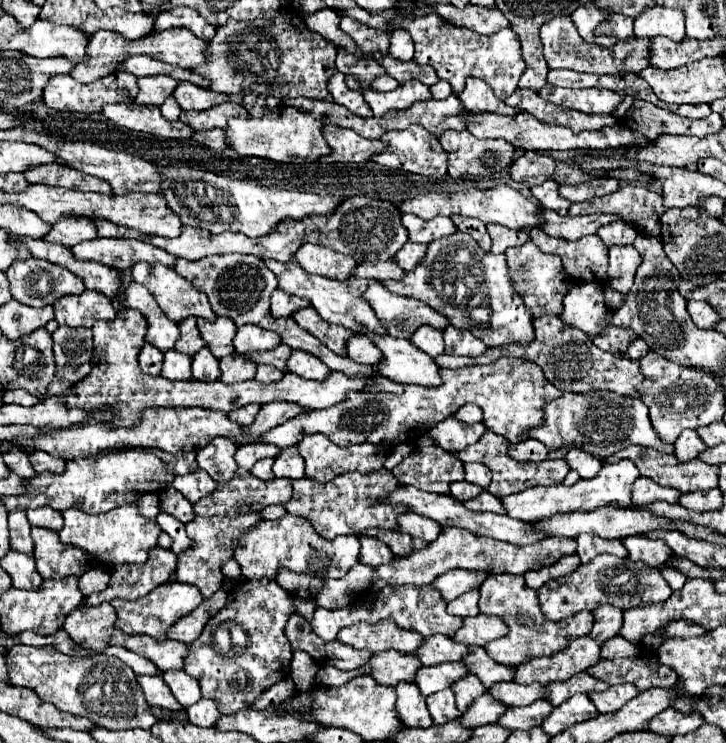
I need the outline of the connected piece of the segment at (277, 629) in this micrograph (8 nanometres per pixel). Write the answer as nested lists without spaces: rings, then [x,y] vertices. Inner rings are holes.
[[[243,581],[229,591],[227,605],[217,615],[213,615],[213,619],[209,619],[199,639],[195,639],[193,645],[187,645],[189,655],[183,661],[185,673],[199,679],[203,695],[213,697],[223,715],[249,707],[267,687],[279,679],[285,679],[285,673],[289,675],[293,651],[283,627],[293,613],[291,595],[275,581]],[[231,625],[239,625],[247,633],[247,645],[233,645],[229,637]],[[239,671],[245,671],[247,679],[251,679],[251,695],[247,689],[241,689],[241,683],[235,679]]]

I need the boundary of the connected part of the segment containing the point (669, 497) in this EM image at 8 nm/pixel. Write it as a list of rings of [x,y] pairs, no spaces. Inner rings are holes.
[[[639,477],[637,483],[633,483],[633,503],[653,503],[653,501],[667,501],[677,503],[681,491],[675,491],[673,487],[661,487],[659,483],[653,483],[649,477]]]

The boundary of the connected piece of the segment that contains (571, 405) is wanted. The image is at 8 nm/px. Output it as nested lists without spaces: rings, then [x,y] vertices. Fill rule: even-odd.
[[[611,391],[591,393],[563,393],[559,399],[545,403],[545,421],[541,427],[529,429],[525,435],[545,443],[549,449],[561,449],[567,443],[583,445],[587,453],[607,457],[629,445],[653,447],[659,453],[671,453],[673,445],[663,443],[649,421],[649,409],[639,397],[621,397]]]

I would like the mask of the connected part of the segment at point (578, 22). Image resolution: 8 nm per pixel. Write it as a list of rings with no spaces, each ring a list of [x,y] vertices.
[[[585,3],[585,5],[581,5],[579,9],[575,9],[575,11],[571,13],[571,19],[573,19],[579,35],[581,35],[587,43],[595,43],[597,37],[593,35],[593,31],[595,31],[595,27],[597,27],[607,15],[609,15],[607,11],[599,11],[593,3]]]

